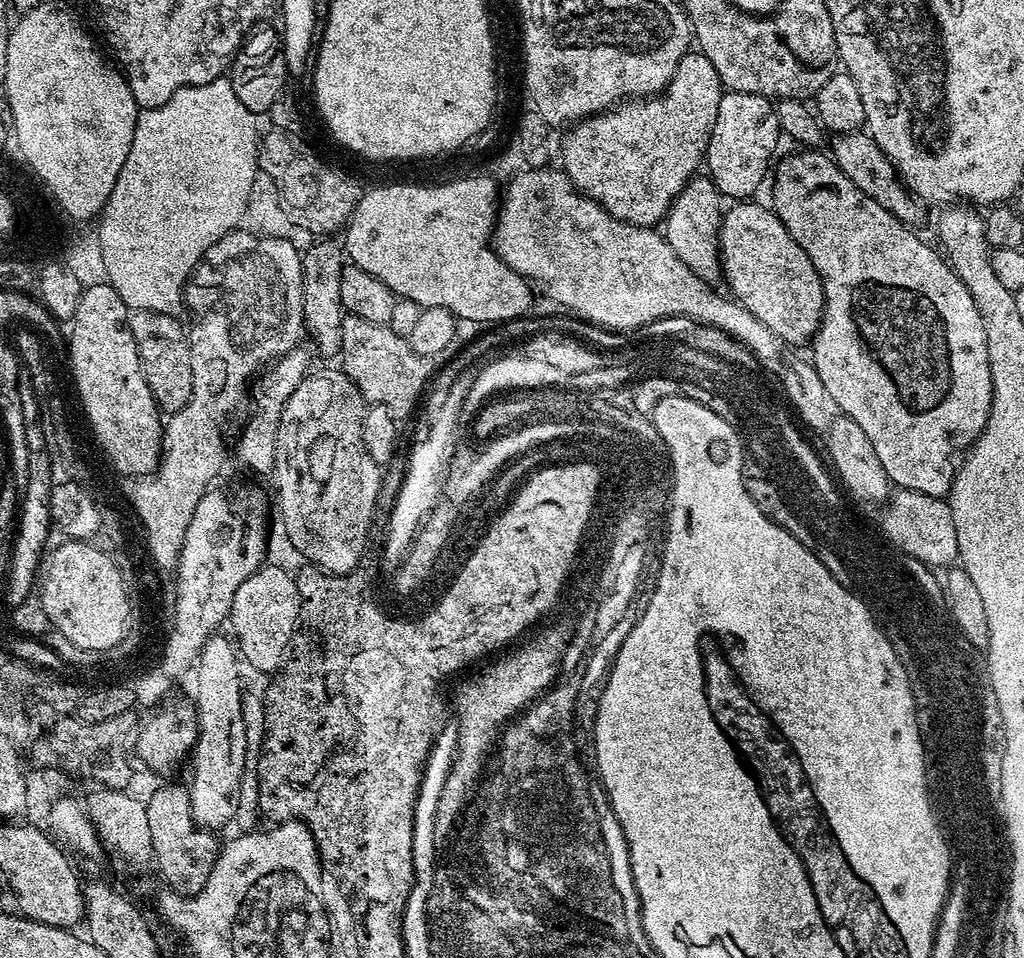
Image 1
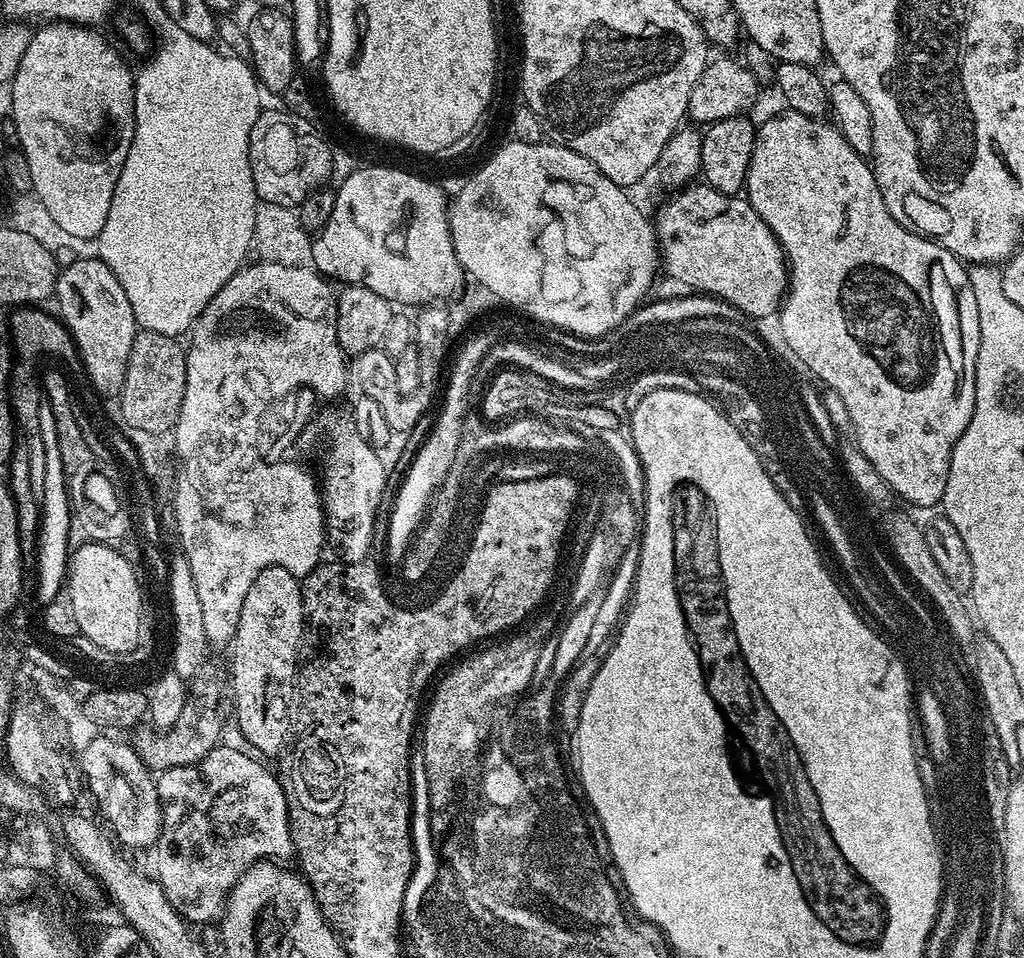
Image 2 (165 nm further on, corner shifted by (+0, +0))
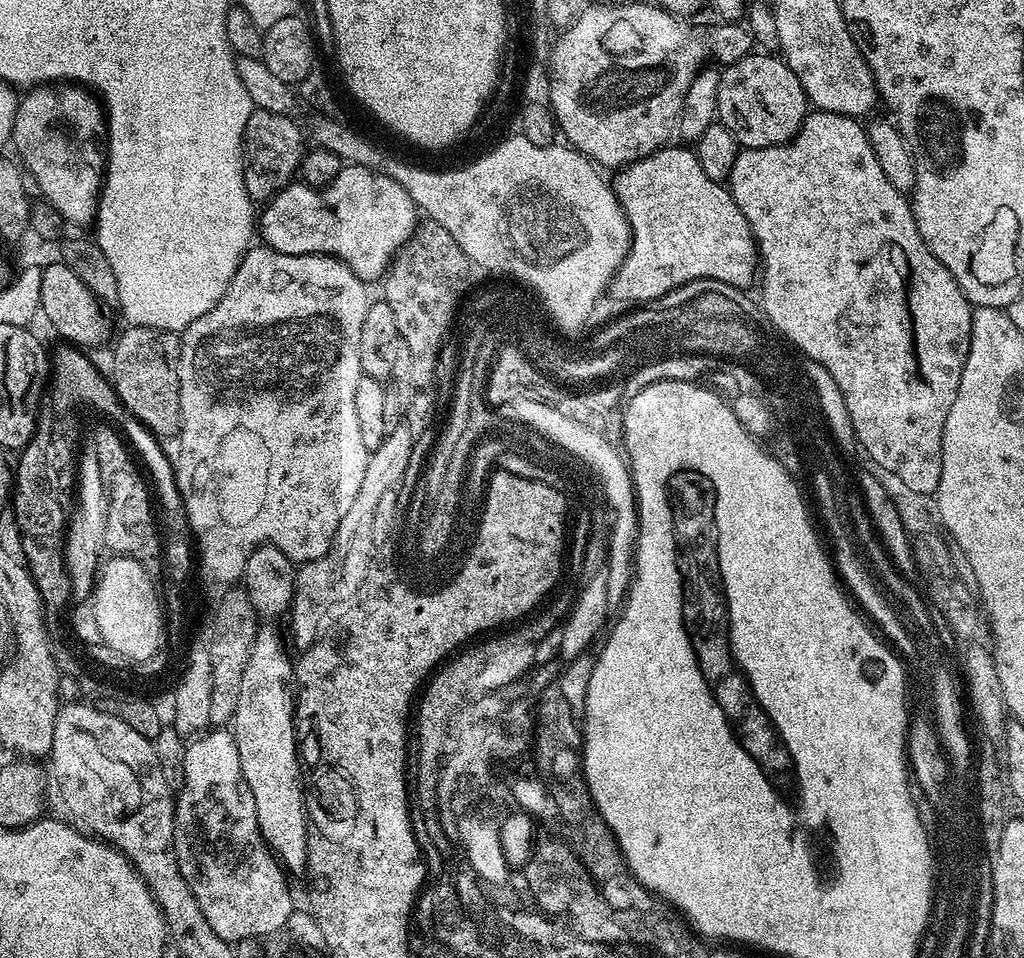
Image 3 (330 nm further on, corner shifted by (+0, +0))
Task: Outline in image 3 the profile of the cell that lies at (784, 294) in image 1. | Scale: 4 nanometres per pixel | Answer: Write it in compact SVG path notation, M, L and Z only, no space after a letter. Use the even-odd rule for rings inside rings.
M665 146L659 148L654 154L650 154L646 158L637 160L634 164L625 164L623 168L615 173L616 177L611 177L610 183L612 189L616 192L618 202L622 206L622 210L628 219L628 228L632 232L632 240L628 243L628 252L624 256L624 261L620 264L620 268L613 274L616 279L616 296L633 296L645 297L646 294L656 295L663 292L665 288L672 288L673 284L692 283L695 280L717 280L722 285L729 288L743 290L752 284L752 279L758 276L758 249L756 247L756 239L750 230L750 226L746 222L746 218L742 214L742 210L738 210L738 206L734 202L731 191L721 181L710 178L703 172L702 166L698 166L698 158L695 151L688 146L680 146L684 148L672 148L673 146Z

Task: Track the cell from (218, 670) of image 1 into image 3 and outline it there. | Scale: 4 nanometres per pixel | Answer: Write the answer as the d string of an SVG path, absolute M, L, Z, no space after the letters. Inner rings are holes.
M267 246L256 247L249 247L248 251L244 253L242 262L230 282L230 286L226 286L226 294L222 294L218 306L214 306L214 310L202 314L202 318L190 322L190 326L184 329L180 336L180 369L178 370L178 378L180 379L180 435L178 443L180 443L180 449L177 450L176 456L174 452L174 471L178 482L178 490L184 499L184 509L186 510L191 535L196 535L196 544L200 547L200 562L198 558L198 564L204 567L205 574L203 575L209 581L213 581L220 586L221 584L224 584L223 586L235 585L243 577L246 558L250 558L250 554L254 554L254 550L263 544L278 546L278 550L282 550L282 554L286 554L286 558L290 558L297 565L305 564L305 562L314 558L322 558L322 554L326 554L326 550L330 550L332 539L338 530L338 522L342 522L346 510L350 510L354 498L358 498L358 486L362 486L362 478L368 469L368 457L370 455L370 449L362 442L362 433L358 426L358 413L356 413L354 403L356 387L362 375L360 371L360 339L362 338L362 322L366 322L366 314L370 303L370 297L368 297L369 285L358 279L354 274L354 270L350 270L343 260L338 260L334 256L327 254L295 256L294 254L276 252Z

